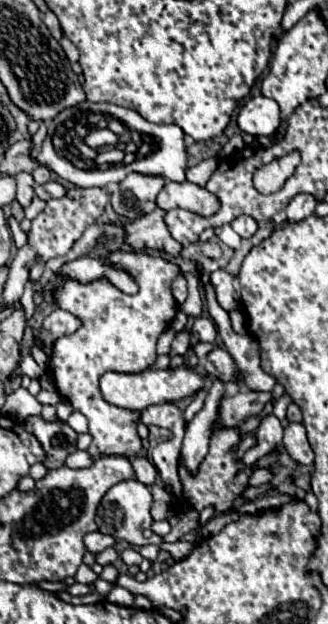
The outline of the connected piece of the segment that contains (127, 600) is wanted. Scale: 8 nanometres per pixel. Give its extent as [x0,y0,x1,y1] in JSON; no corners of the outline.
[107,593,133,607]

